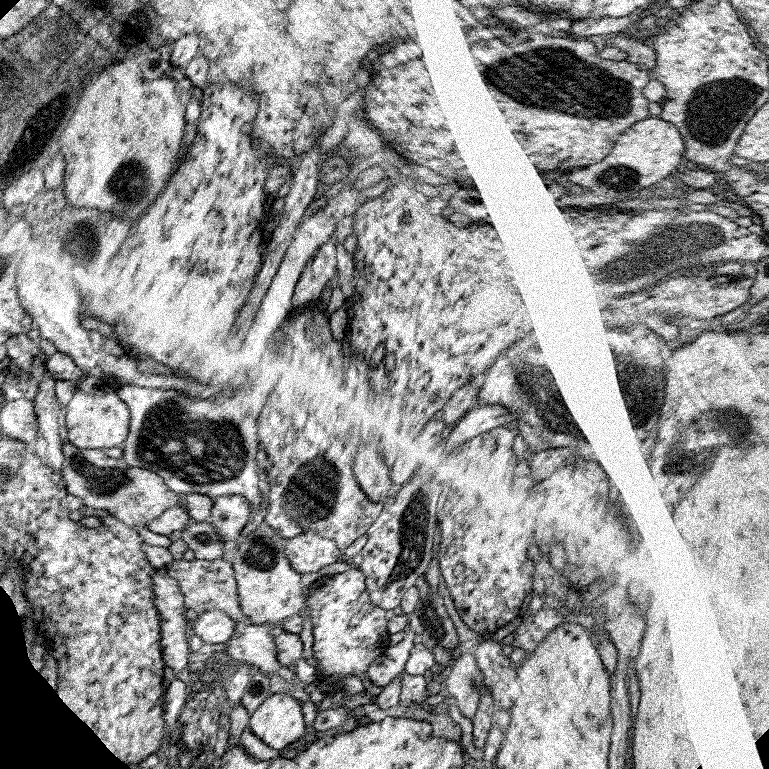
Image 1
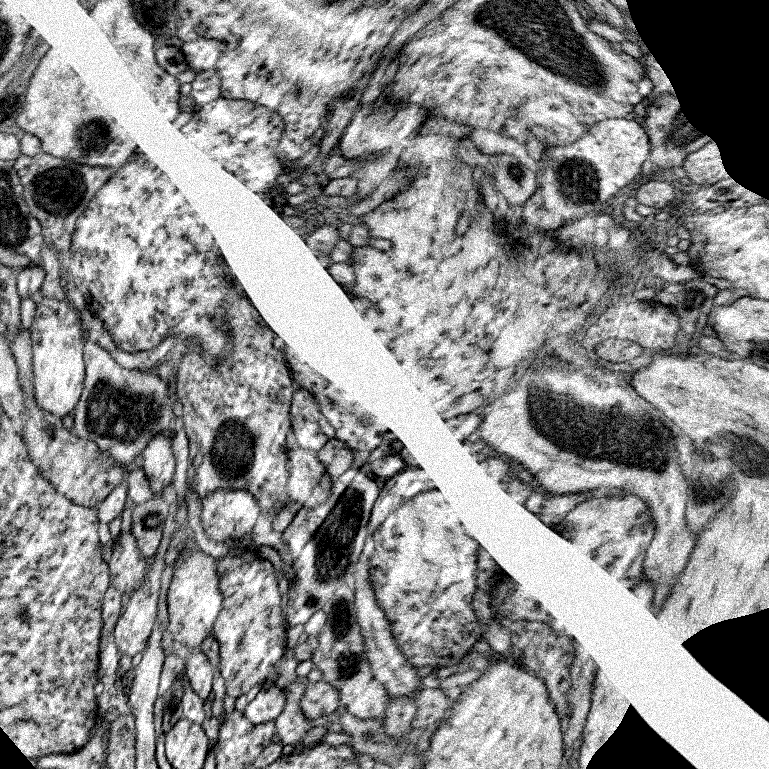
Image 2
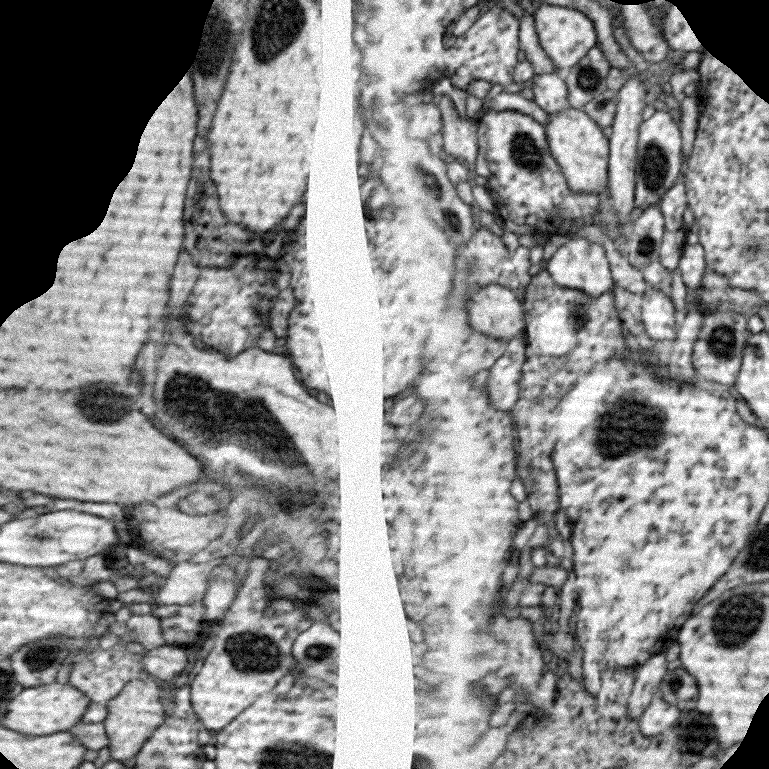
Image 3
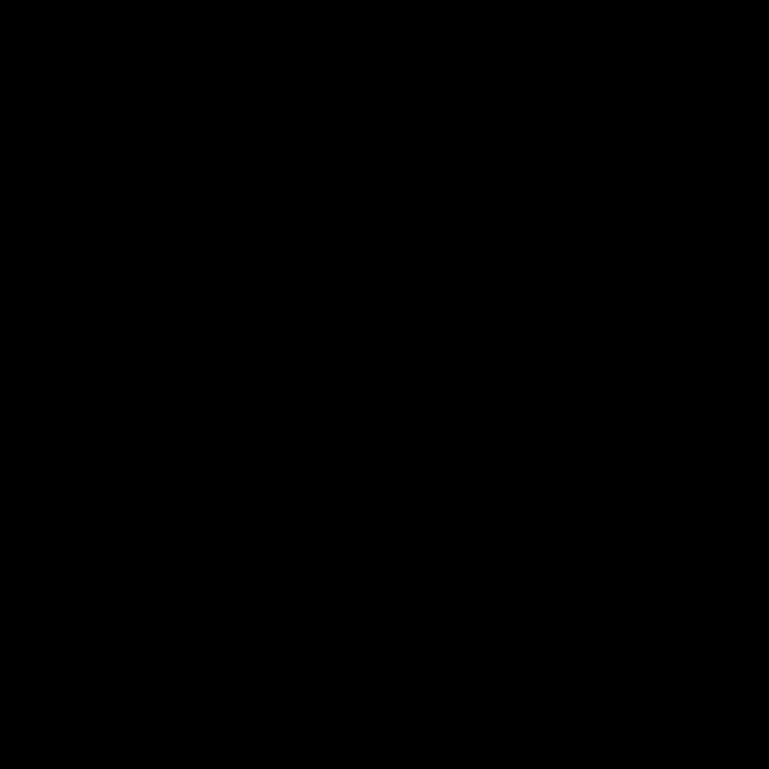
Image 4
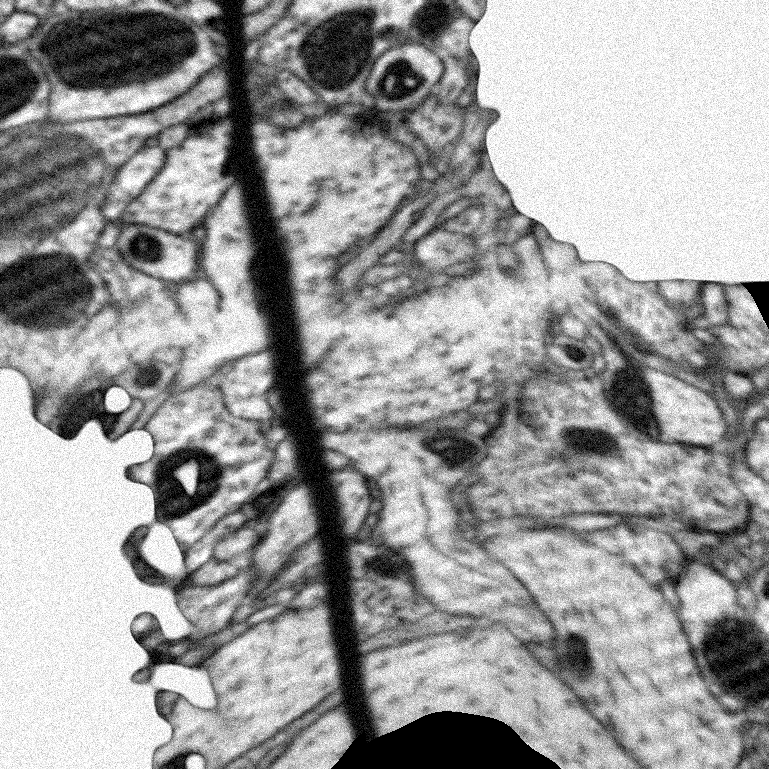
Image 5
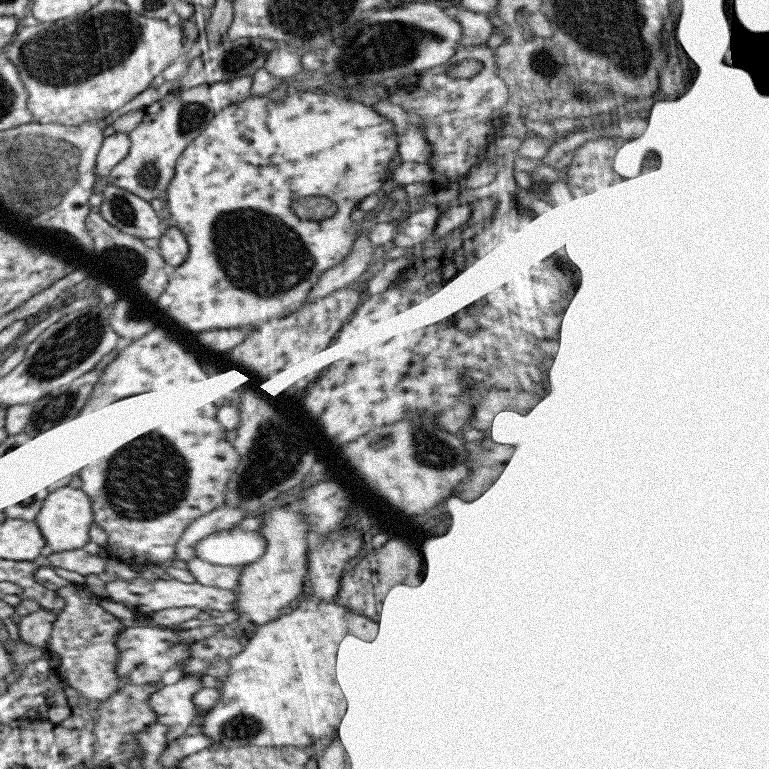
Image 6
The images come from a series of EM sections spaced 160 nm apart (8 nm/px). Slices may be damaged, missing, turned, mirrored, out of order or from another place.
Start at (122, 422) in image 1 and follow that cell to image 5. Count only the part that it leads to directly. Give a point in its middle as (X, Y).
(222, 149)

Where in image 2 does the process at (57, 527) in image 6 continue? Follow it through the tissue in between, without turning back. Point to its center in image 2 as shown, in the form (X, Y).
(193, 603)

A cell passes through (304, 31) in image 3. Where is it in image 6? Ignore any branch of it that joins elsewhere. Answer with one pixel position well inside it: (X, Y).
(310, 670)

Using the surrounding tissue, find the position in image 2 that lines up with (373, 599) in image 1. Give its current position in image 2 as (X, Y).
(282, 610)

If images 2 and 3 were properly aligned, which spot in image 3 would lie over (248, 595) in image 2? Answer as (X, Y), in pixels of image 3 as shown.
(527, 183)

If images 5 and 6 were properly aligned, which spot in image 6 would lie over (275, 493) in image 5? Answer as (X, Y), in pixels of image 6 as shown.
(244, 502)

